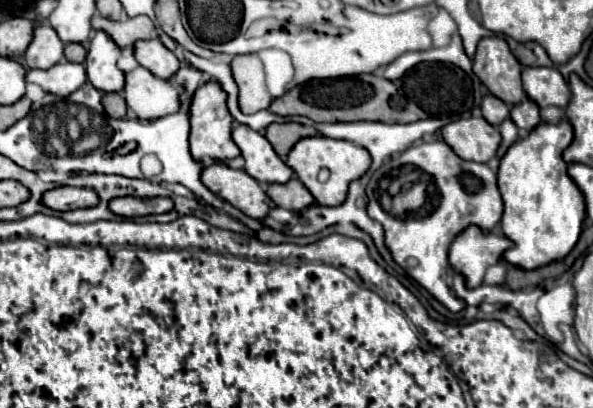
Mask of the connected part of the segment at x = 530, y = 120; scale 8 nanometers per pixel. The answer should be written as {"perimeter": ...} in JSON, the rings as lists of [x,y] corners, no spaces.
{"perimeter":[[[524,99],[522,103],[512,107],[510,119],[516,123],[516,127],[522,127],[522,129],[530,131],[540,123],[540,109],[538,109],[538,105],[534,101]]]}

